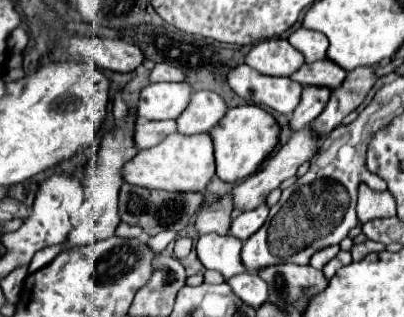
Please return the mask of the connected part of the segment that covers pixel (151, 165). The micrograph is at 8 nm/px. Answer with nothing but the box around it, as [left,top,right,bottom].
[123,133,215,193]

